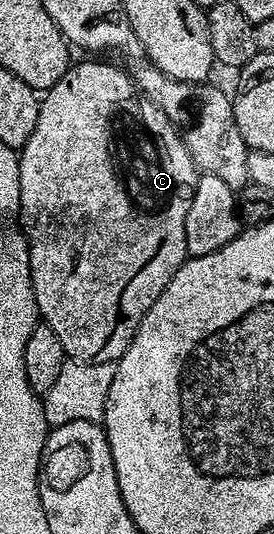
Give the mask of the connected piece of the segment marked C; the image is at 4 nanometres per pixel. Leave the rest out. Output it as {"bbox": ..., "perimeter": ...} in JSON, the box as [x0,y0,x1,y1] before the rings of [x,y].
{"bbox":[18,63,200,363],"perimeter":[[[77,63],[68,66],[67,72],[47,88],[39,105],[37,125],[27,144],[18,152],[19,223],[27,237],[33,293],[40,320],[57,333],[64,356],[77,363],[115,363],[133,341],[153,301],[161,297],[177,269],[189,258],[185,245],[185,217],[189,217],[189,201],[193,201],[200,172],[195,170],[195,162],[189,157],[189,149],[183,143],[178,126],[165,117],[159,106],[139,92],[139,86],[124,68],[122,71],[111,63]]]}

